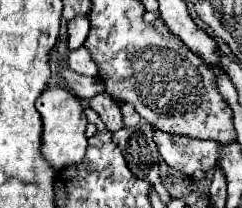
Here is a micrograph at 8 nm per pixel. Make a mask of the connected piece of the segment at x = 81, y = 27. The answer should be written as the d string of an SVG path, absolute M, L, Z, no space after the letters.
M74 17L74 19L68 23L68 47L70 47L70 49L82 47L84 39L88 37L88 31L90 31L90 21L88 21L88 17Z

